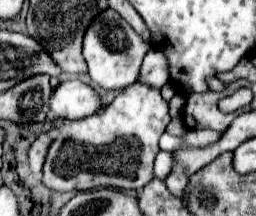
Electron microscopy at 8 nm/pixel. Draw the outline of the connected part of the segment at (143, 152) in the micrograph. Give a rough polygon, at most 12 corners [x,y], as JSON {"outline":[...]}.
{"outline":[[128,86],[96,118],[50,122],[42,184],[140,190],[170,122]]}

